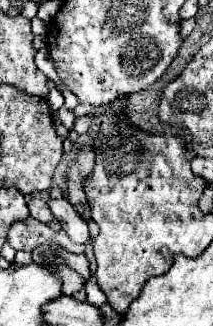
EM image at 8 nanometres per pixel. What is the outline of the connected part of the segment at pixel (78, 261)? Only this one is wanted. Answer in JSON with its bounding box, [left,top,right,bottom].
[59,249,91,277]

